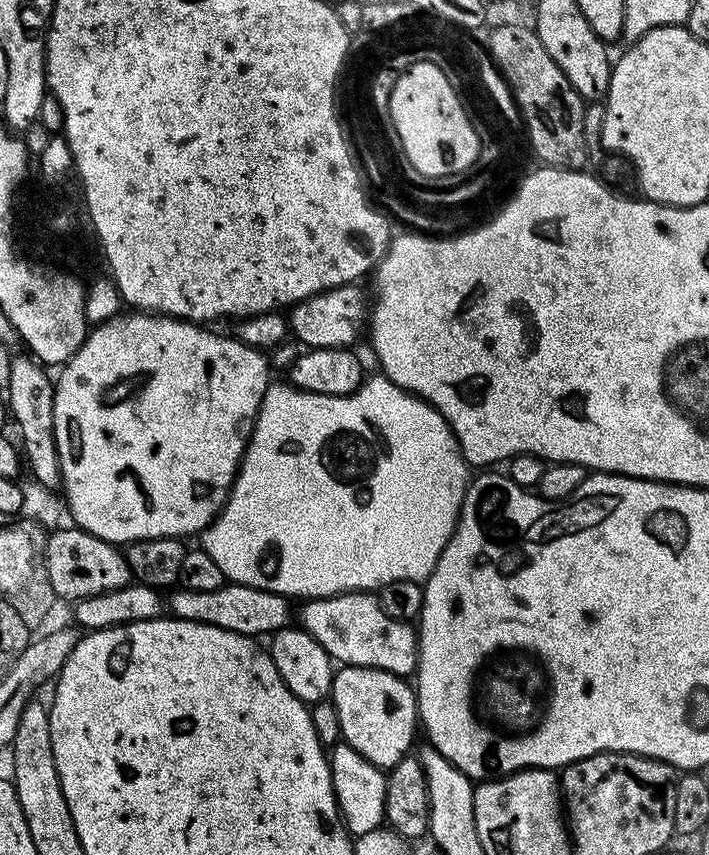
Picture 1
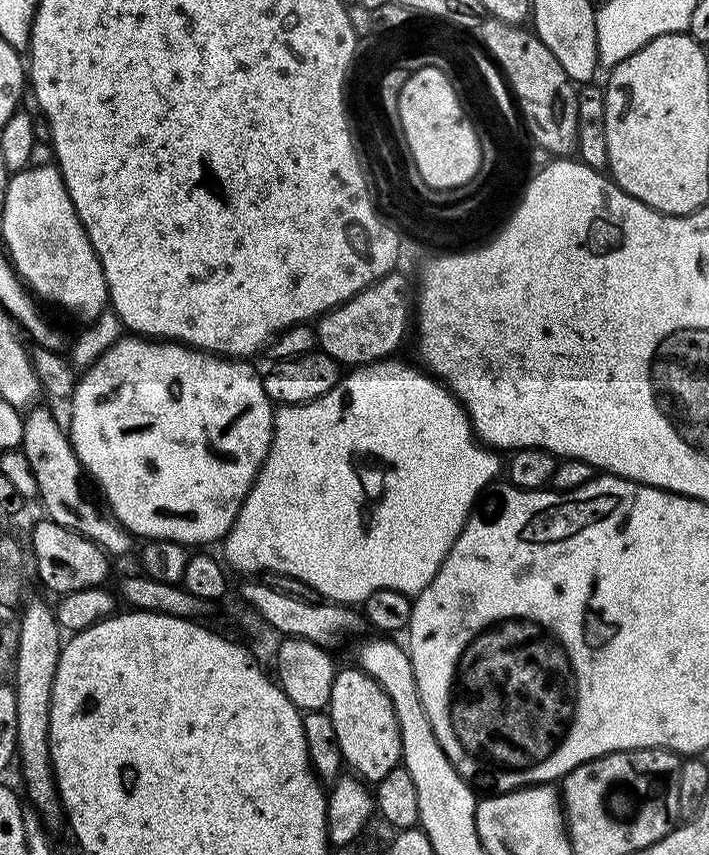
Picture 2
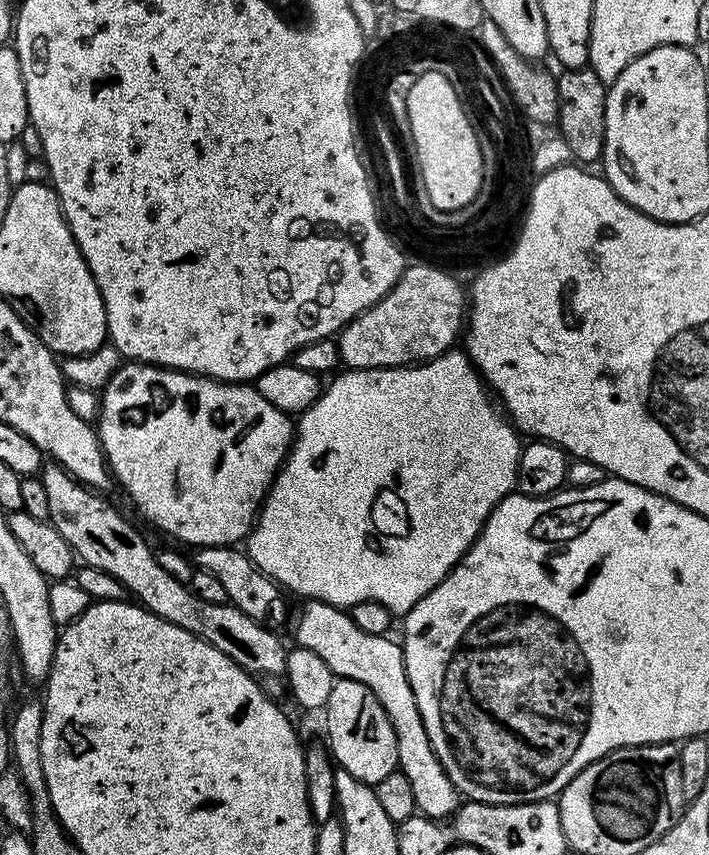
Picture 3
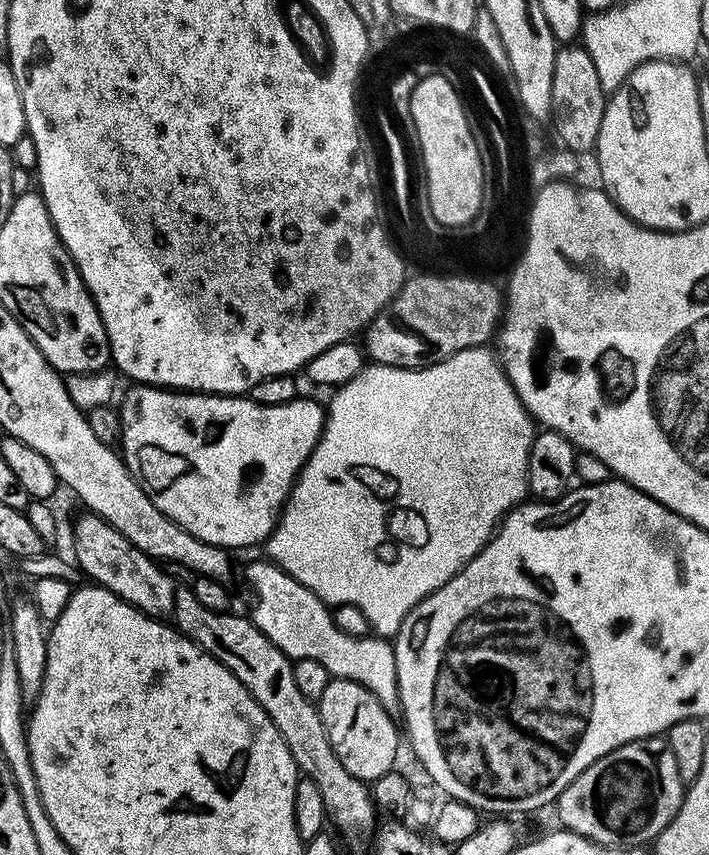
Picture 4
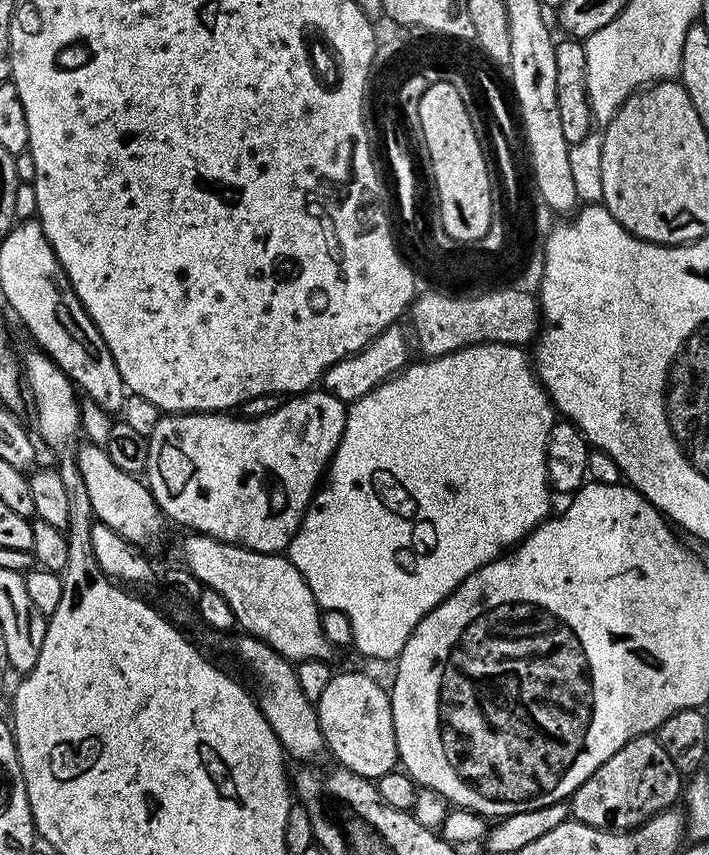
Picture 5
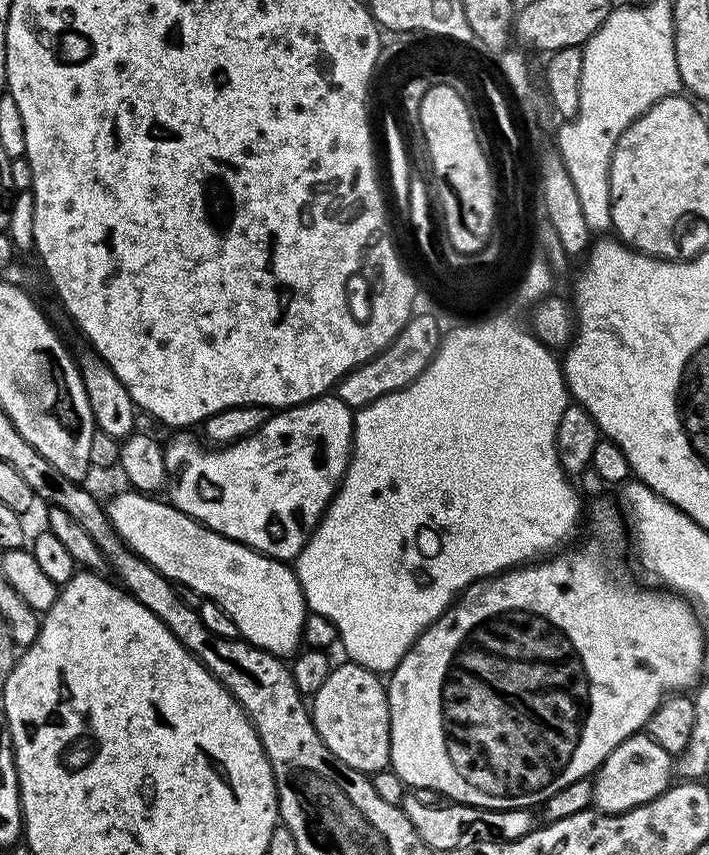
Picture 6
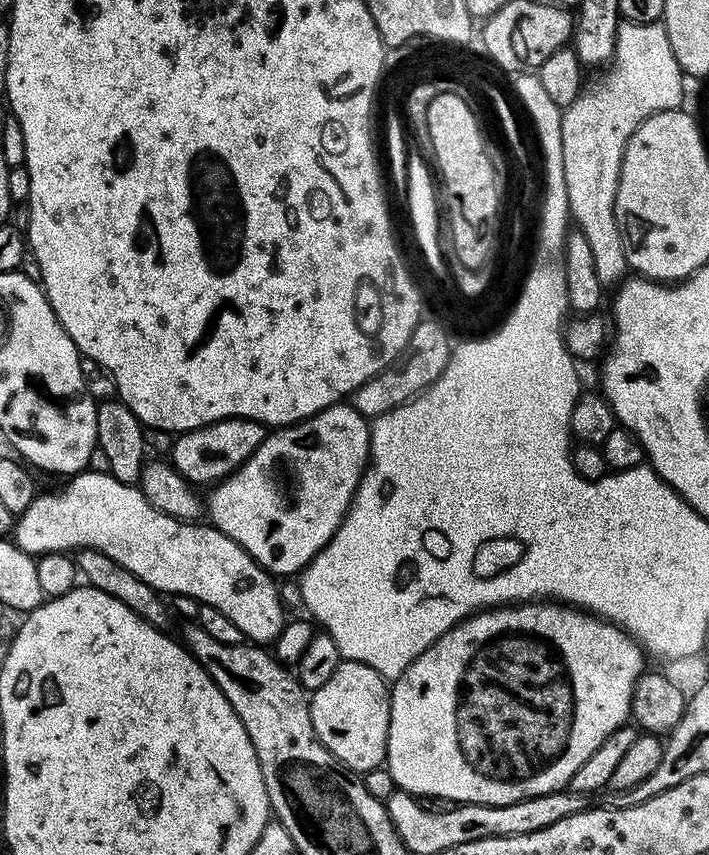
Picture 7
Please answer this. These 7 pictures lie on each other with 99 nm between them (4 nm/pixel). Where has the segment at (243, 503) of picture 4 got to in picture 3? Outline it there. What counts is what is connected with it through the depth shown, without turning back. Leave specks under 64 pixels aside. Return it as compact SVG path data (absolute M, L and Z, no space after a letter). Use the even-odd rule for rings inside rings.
M139 362L121 363L112 377L105 382L99 397L98 435L104 451L104 458L108 462L115 483L117 480L124 487L124 492L132 499L133 506L154 527L161 528L166 535L173 536L176 540L181 540L181 542L176 541L181 545L196 544L195 546L200 548L223 548L239 545L251 532L260 506L272 486L272 479L276 477L280 465L288 456L288 449L292 447L293 417L287 412L278 410L278 406L270 406L270 402L266 402L266 398L262 398L262 394L258 394L258 390L251 383L212 380L209 376L195 376L193 372L179 372L177 368L161 368L158 364Z

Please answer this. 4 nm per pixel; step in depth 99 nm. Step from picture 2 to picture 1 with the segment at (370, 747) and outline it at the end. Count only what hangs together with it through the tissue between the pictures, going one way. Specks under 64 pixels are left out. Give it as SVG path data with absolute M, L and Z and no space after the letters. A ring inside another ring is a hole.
M382 668L340 670L332 682L330 700L337 709L343 743L349 744L374 766L391 770L409 751L418 732L418 709L413 685Z

